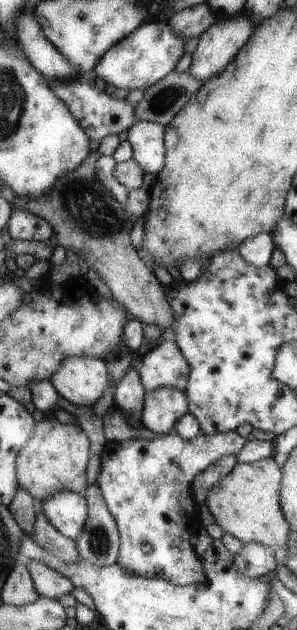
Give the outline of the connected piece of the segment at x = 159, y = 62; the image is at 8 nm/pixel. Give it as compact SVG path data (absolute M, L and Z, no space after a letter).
M151 20L115 43L110 51L103 53L92 73L101 85L110 90L146 90L175 70L177 63L184 56L185 44L185 39L173 33L173 29L165 21Z

